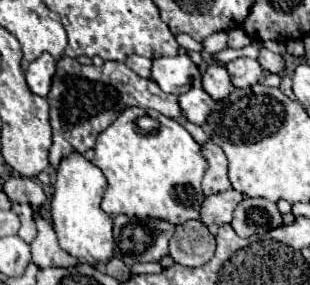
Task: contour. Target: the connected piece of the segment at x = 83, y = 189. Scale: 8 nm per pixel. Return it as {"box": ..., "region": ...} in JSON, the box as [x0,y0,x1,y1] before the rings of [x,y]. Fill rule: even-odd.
{"box":[52,151,114,265],"region":[[[80,151],[68,153],[54,171],[54,197],[52,197],[52,221],[60,241],[60,247],[70,255],[88,261],[94,265],[96,261],[106,263],[114,253],[114,237],[112,237],[112,217],[102,211],[100,201],[108,183],[104,173],[84,157]]]}

